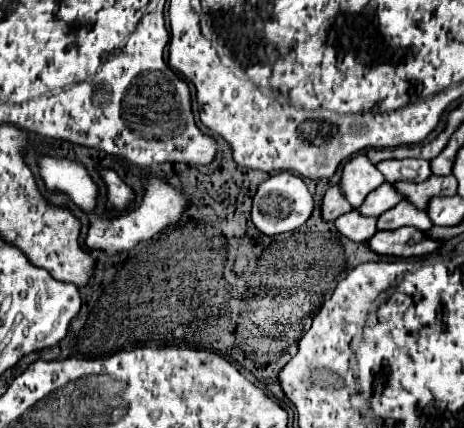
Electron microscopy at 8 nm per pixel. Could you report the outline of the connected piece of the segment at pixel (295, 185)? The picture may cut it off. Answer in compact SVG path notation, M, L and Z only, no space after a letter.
M281 171L273 177L269 177L267 181L263 181L253 197L253 223L255 227L265 233L265 235L279 235L285 231L293 231L297 227L301 227L313 213L315 201L313 195L309 193L307 185L303 183L303 179L291 171Z

